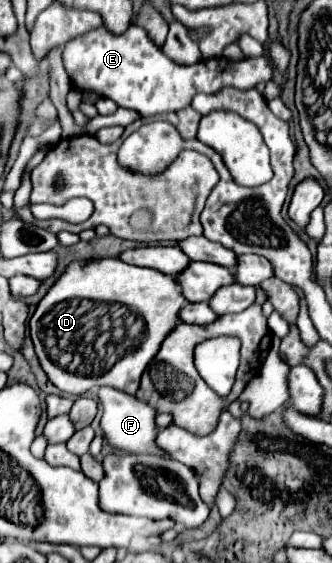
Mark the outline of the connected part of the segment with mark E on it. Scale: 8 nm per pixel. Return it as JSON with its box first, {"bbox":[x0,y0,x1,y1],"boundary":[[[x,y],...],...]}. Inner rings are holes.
{"bbox":[62,25,274,117],"boundary":[[[130,25],[128,31],[118,37],[104,27],[98,27],[78,39],[72,39],[62,51],[62,63],[70,75],[72,87],[80,91],[96,91],[102,97],[114,99],[120,107],[138,111],[142,117],[184,109],[196,93],[214,95],[222,87],[246,91],[258,83],[268,83],[274,79],[274,65],[266,55],[244,57],[236,63],[236,67],[222,57],[193,65],[174,63],[150,41],[146,31],[136,25]]]}

